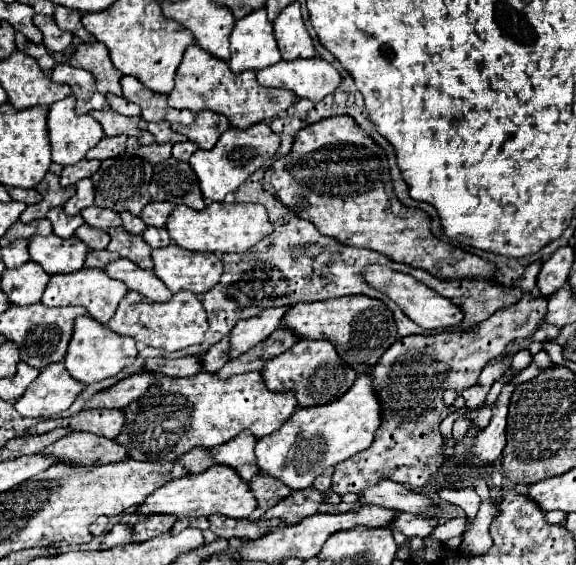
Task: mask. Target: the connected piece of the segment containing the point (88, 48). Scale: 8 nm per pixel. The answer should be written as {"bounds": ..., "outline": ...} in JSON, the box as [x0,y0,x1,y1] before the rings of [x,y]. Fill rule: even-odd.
{"bounds":[70,43,122,95],"outline":[[[82,43],[76,53],[70,59],[72,67],[80,67],[86,69],[94,75],[96,79],[96,87],[102,95],[106,93],[114,93],[120,95],[120,77],[122,73],[114,67],[110,55],[108,55],[108,47],[104,43]]]}

